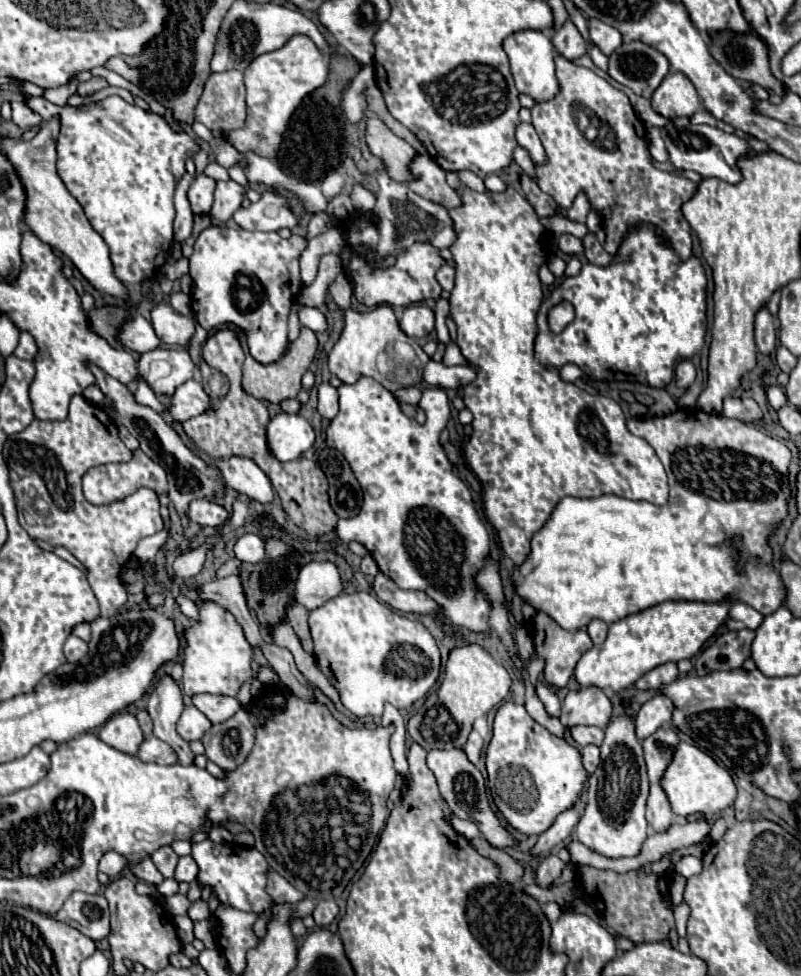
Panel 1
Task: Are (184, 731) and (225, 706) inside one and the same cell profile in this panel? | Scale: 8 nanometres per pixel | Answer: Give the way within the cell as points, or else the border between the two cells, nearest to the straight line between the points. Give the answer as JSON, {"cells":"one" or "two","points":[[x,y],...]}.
{"cells":"two","points":[[188,702],[194,705],[196,709],[199,709],[202,713],[204,713],[204,715],[206,715],[206,717],[213,724]]}

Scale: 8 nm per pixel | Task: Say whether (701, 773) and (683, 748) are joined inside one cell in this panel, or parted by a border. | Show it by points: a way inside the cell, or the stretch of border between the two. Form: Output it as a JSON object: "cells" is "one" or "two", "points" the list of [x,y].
{"cells":"one","points":[[689,762]]}

